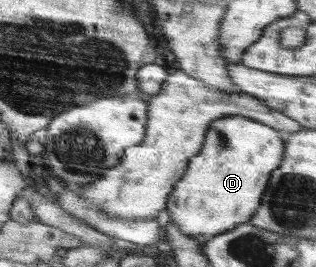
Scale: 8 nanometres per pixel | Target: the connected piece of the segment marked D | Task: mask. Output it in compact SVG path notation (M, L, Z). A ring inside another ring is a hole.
M228 115L214 120L206 132L200 153L189 160L186 173L168 196L166 210L170 214L169 222L178 226L178 230L187 237L216 236L249 222L260 205L270 175L282 161L283 144L278 131L249 118Z

